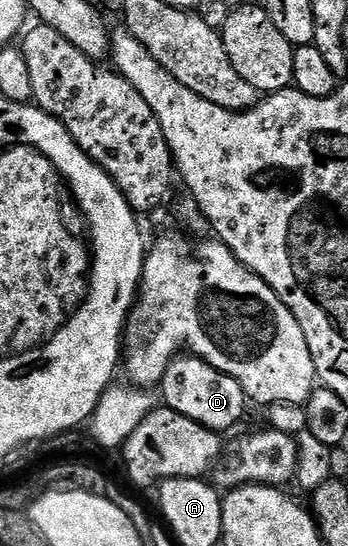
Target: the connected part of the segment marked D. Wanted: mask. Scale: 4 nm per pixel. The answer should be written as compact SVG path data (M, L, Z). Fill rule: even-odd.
M188 353L171 361L167 373L161 378L160 391L165 398L162 399L164 406L175 409L175 413L183 413L183 417L191 417L191 421L199 421L199 425L218 433L231 430L245 415L247 400L239 381L235 381L235 377L227 377L227 373Z

